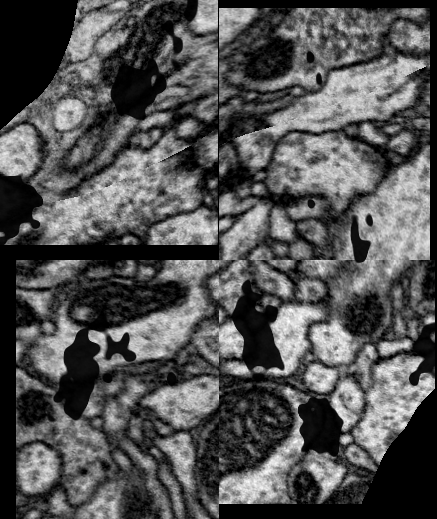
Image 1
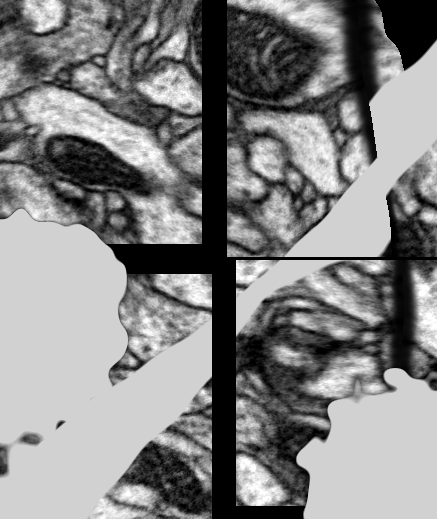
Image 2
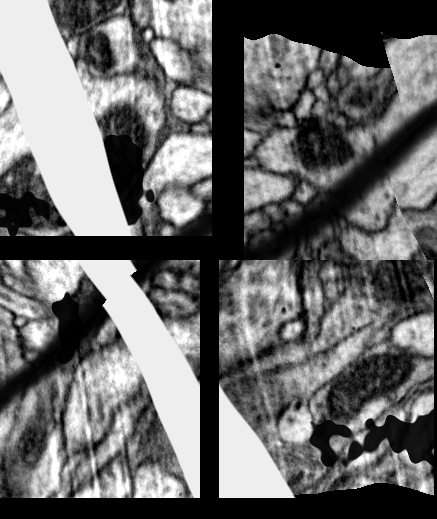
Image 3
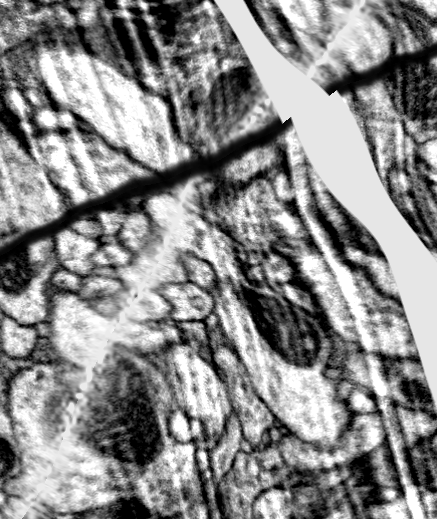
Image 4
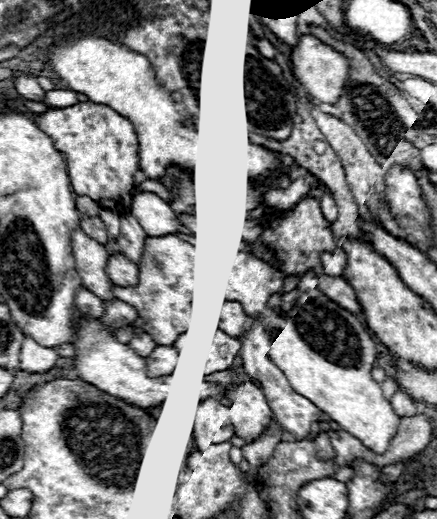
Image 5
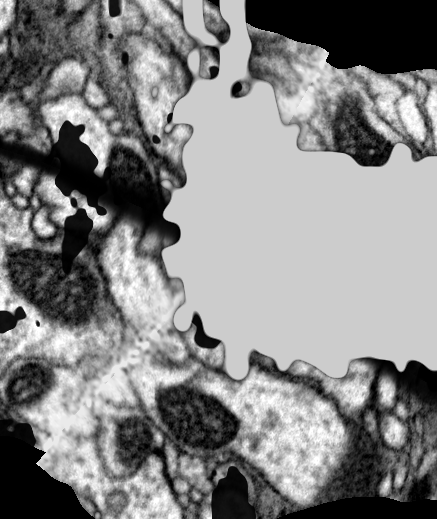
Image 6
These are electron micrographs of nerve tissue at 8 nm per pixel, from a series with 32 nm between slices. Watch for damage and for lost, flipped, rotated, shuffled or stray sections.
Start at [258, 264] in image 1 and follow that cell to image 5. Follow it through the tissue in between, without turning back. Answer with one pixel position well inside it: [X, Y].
[120, 314]

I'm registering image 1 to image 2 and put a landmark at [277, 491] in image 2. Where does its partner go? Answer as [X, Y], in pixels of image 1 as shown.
[241, 17]

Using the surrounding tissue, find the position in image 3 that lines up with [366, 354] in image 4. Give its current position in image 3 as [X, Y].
[62, 393]

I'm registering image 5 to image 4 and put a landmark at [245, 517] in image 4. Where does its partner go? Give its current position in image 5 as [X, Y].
[290, 505]

